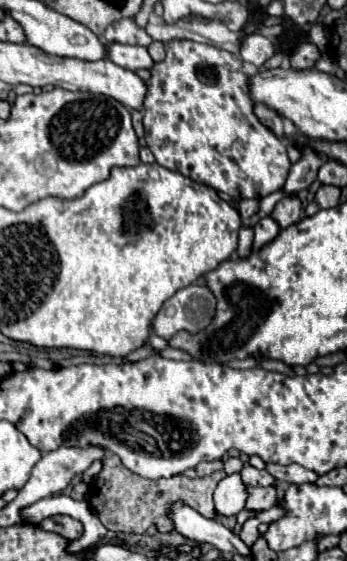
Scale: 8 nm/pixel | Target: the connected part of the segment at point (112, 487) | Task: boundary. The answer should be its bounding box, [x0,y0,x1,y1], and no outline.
[88,453,226,533]

